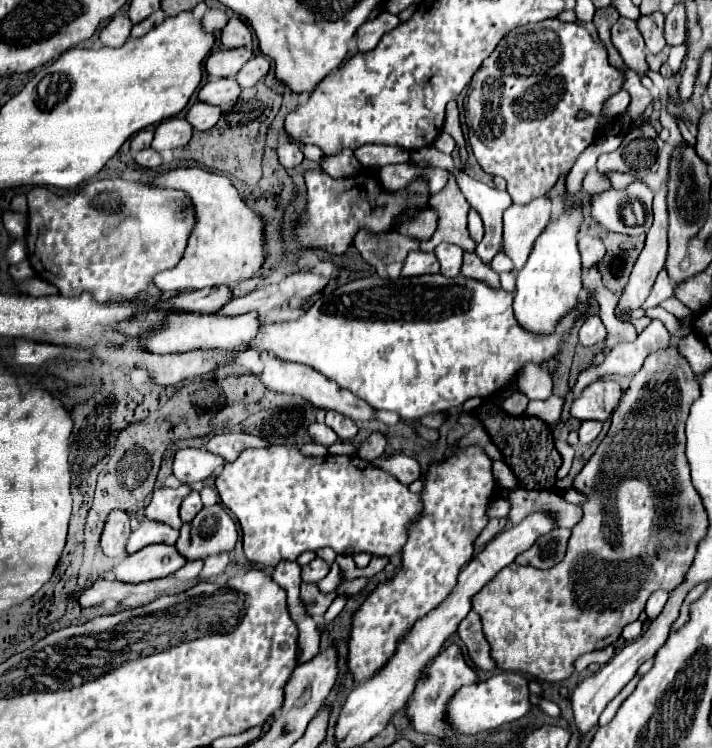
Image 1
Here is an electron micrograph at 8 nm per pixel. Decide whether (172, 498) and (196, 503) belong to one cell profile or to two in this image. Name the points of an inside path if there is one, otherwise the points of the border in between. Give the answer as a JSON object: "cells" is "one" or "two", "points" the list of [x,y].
{"cells":"two","points":[[183,524],[179,515],[179,509],[184,498],[193,491]]}

